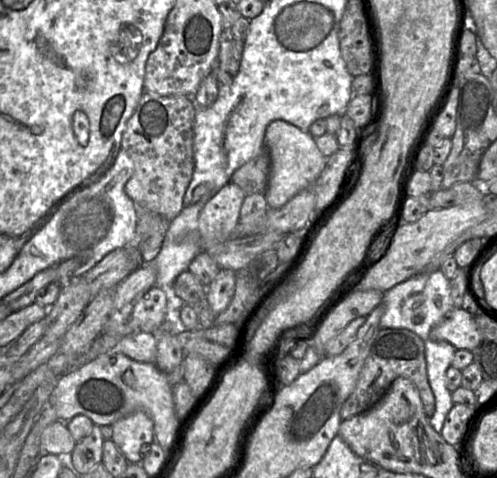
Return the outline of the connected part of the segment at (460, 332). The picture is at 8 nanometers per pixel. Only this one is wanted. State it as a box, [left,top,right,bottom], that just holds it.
[429,308,481,351]

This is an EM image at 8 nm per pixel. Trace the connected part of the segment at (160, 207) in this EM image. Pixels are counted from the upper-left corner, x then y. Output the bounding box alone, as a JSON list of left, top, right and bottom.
[121,89,197,221]

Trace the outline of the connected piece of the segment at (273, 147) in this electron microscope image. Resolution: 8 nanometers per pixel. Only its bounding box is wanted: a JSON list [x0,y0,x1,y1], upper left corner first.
[264,120,327,209]

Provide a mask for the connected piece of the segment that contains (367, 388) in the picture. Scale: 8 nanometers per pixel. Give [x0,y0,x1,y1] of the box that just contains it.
[341,328,435,419]

